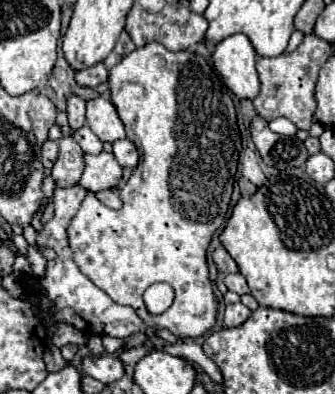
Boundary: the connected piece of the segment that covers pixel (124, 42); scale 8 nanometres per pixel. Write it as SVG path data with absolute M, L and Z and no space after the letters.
M123 32L123 34L119 36L117 44L115 44L115 52L117 52L119 56L127 56L127 54L129 54L129 52L133 52L133 50L135 50L135 44L131 42L129 34L127 34L127 32Z

